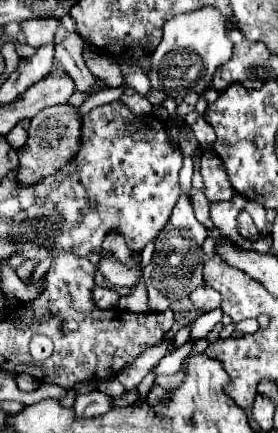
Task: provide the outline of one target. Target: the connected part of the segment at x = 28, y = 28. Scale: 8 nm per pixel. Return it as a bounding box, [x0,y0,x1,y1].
[22,18,60,48]

